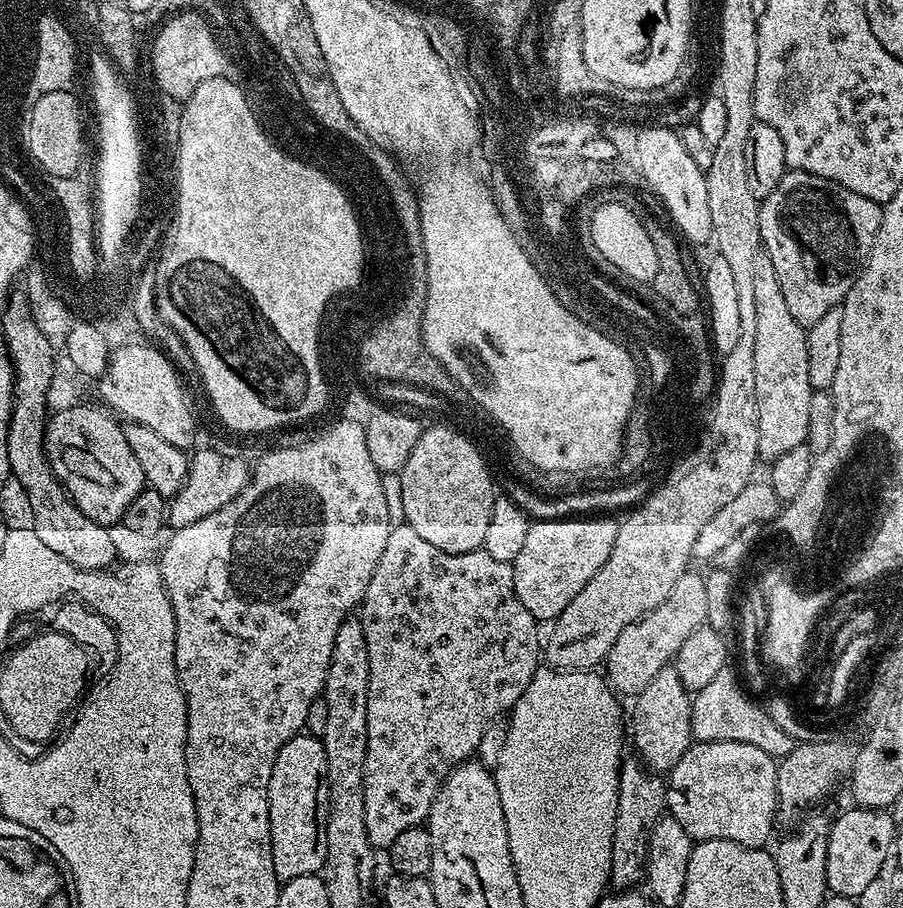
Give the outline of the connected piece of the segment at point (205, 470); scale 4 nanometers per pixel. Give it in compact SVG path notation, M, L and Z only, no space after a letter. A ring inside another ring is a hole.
M204 448L201 452L193 451L190 456L190 467L184 485L168 505L167 523L173 529L185 528L206 514L214 514L214 510L222 510L226 502L239 501L245 495L250 479L249 465L244 465L236 456L227 456L224 452L215 452L212 448ZM241 495L241 496L240 496Z

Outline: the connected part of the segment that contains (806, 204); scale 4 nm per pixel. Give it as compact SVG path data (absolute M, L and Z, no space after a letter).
M795 170L785 171L784 176L778 182L778 186L774 186L771 194L760 200L760 242L763 251L765 253L768 251L768 260L772 263L771 275L782 290L782 298L786 298L786 306L790 309L790 318L794 318L794 322L798 322L802 327L808 329L811 324L818 322L818 318L822 318L822 314L826 314L826 310L838 308L844 303L850 286L856 280L857 272L864 267L864 262L868 259L869 252L872 251L874 238L878 234L878 226L882 222L883 213L883 207L878 202L874 202L870 198L862 198L862 194L854 194L854 190L846 190L821 176Z

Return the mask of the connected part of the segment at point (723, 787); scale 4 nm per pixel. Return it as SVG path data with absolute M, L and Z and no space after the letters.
M696 742L688 749L688 752L674 766L666 776L666 791L668 793L667 811L678 822L682 822L682 830L690 834L693 841L701 840L729 840L735 844L741 844L747 848L764 848L767 840L772 836L772 823L778 820L778 801L776 799L776 766L777 761L766 750L758 750L758 746L750 746L746 742Z

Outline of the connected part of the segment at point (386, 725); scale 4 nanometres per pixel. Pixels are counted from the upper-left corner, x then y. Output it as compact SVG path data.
M398 524L390 530L390 538L386 538L386 546L382 550L382 558L378 558L378 567L374 569L374 578L370 578L370 586L366 586L364 600L358 605L358 619L366 634L366 654L370 654L370 690L366 702L366 762L364 763L364 805L366 806L366 834L373 849L387 850L394 838L402 834L402 830L421 827L427 821L434 798L449 772L458 764L476 756L476 747L482 742L482 734L491 720L511 713L512 708L522 698L526 686L534 678L538 665L542 660L542 628L518 602L518 594L514 594L514 574L512 565L498 562L498 558L490 558L483 550L466 554L446 554L446 550L438 550L438 546L430 546L426 538L421 538L409 524Z

